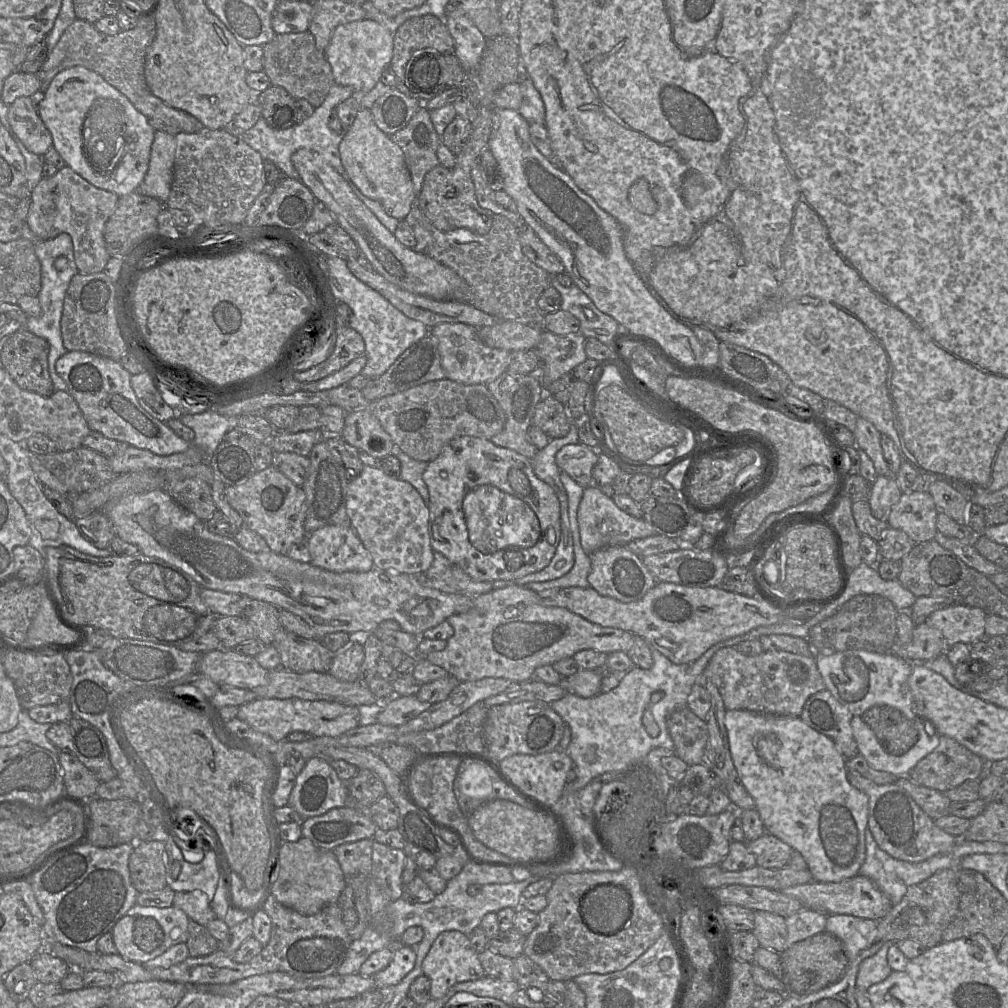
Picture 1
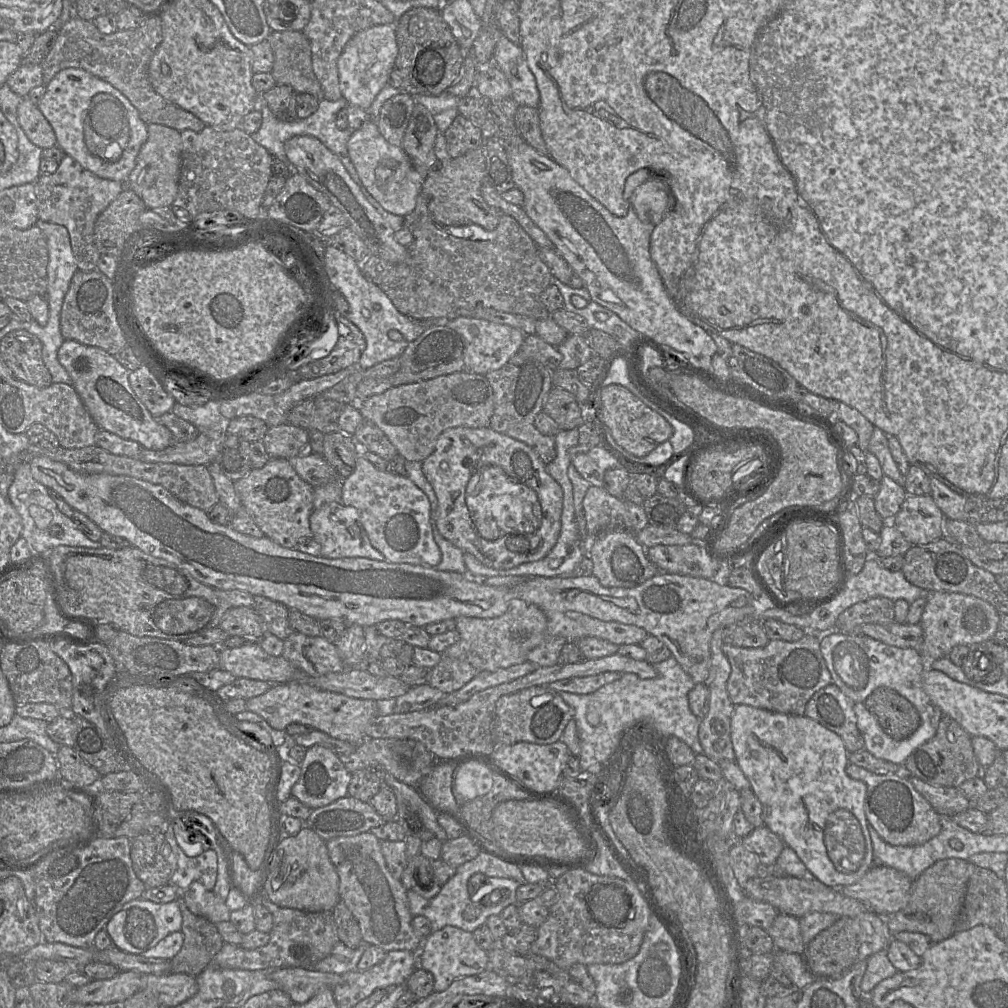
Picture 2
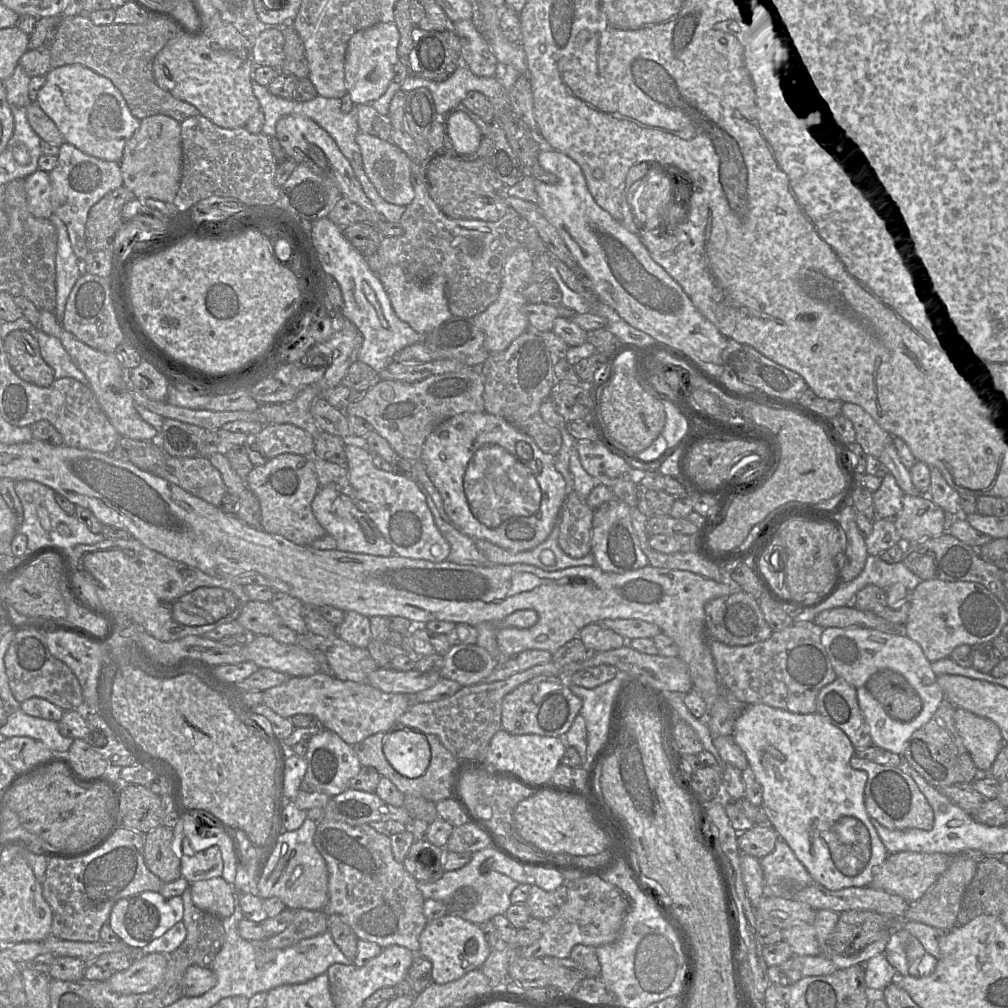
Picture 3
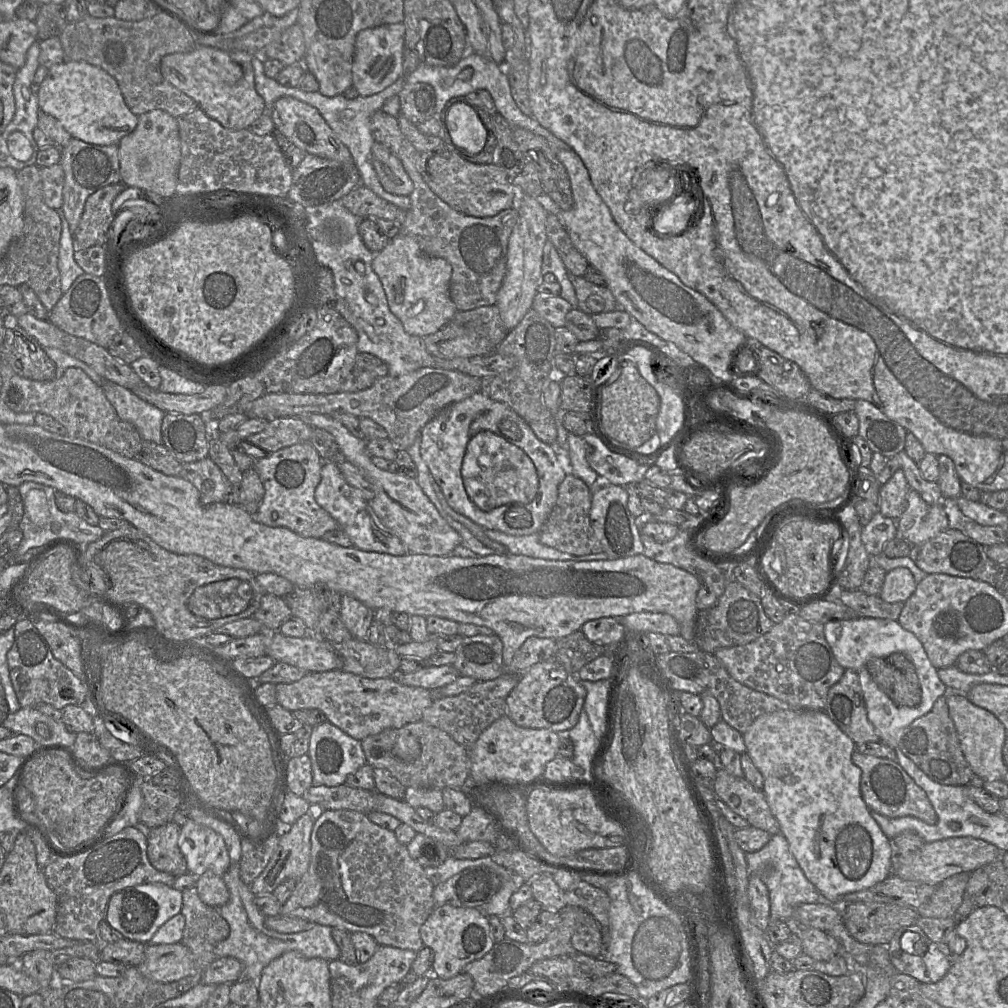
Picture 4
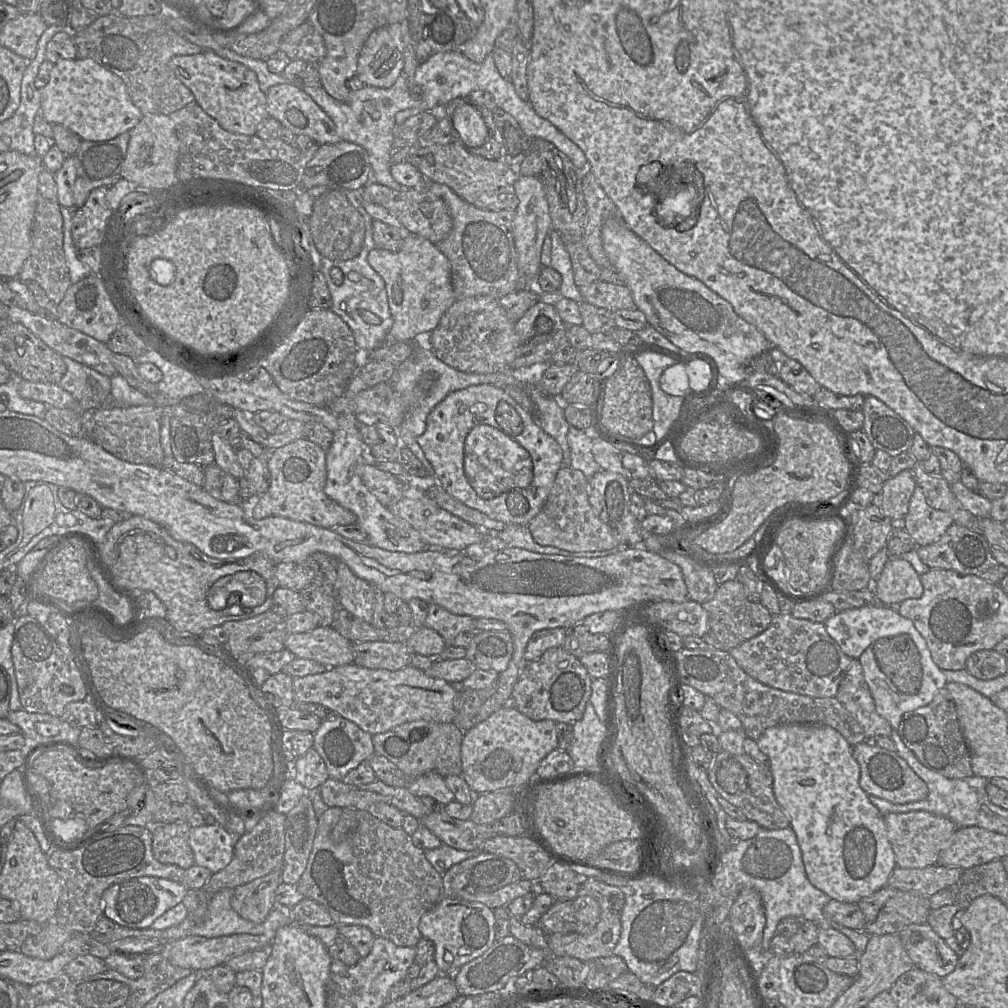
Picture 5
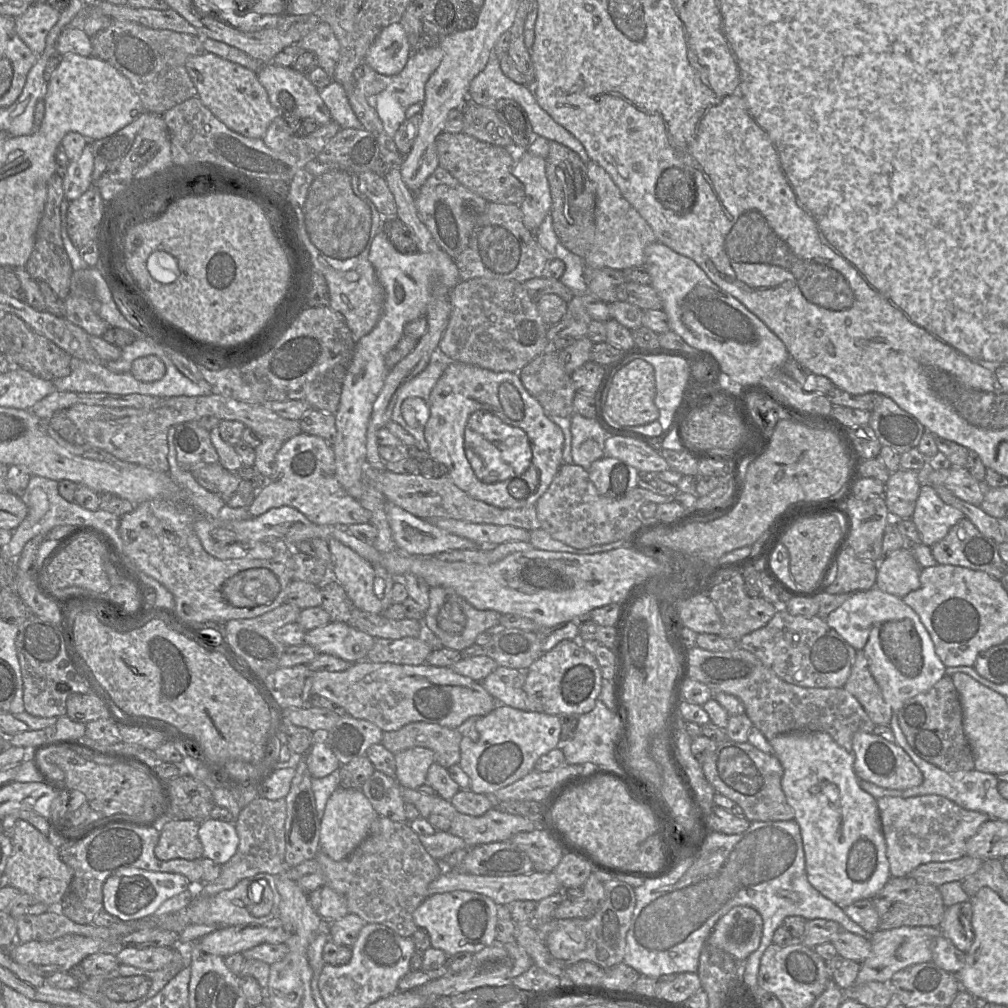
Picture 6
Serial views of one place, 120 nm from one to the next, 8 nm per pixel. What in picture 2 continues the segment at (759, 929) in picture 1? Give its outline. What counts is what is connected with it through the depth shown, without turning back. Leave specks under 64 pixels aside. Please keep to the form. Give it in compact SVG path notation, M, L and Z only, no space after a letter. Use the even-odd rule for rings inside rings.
M779 913L772 925L766 930L773 939L776 950L803 955L803 942L799 918Z

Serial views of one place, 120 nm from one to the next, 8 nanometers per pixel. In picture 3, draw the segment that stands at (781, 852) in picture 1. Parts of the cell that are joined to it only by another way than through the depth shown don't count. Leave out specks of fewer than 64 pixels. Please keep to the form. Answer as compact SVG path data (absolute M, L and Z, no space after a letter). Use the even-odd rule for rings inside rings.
M755 824L752 828L738 832L737 842L741 853L761 859L770 854L776 845L778 834L770 824Z

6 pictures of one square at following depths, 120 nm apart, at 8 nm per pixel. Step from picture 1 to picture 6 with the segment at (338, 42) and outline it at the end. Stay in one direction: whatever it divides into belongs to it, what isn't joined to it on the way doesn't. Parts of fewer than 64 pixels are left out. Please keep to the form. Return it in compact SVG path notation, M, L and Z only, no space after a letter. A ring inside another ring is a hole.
M401 23L385 27L369 48L364 62L379 74L400 73L412 53L408 36Z

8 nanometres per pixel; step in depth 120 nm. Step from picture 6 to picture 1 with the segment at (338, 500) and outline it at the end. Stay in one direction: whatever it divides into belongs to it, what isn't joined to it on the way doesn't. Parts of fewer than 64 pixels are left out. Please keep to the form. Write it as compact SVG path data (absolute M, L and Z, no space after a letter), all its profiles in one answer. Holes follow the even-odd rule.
M274 466L253 473L242 483L226 486L226 497L243 520L243 525L263 537L269 549L277 554L286 555L292 545L305 541L305 493L302 487L295 485L289 478L277 470Z

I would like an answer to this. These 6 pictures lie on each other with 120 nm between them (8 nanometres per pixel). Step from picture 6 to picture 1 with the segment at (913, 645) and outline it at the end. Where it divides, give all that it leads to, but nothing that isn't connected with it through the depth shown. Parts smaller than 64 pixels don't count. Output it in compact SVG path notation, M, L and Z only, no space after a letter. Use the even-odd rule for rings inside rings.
M874 706L861 717L875 734L882 749L890 755L904 755L918 740L918 731L913 722L894 707Z

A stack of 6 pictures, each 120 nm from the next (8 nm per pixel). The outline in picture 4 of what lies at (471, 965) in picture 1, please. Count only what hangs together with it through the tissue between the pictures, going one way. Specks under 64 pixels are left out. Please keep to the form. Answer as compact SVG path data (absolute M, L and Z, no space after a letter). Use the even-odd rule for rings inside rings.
M447 904L434 908L420 928L420 937L434 953L432 975L443 980L460 974L467 964L481 959L494 946L488 917L481 909Z

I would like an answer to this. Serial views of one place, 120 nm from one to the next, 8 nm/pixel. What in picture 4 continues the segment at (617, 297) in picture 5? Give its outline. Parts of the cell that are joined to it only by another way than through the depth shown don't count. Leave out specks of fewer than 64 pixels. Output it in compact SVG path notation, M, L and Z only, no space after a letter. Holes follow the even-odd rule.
M570 275L570 280L578 298L578 308L584 313L594 315L619 308L618 302L606 285L596 285L583 276Z

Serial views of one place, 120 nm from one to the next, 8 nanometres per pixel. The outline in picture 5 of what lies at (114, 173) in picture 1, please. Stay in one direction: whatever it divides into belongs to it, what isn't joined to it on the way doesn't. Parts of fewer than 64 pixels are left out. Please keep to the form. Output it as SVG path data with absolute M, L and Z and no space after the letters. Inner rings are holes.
M60 59L50 72L48 83L41 91L41 114L50 124L60 124L77 133L82 140L108 141L130 131L143 114L134 105L123 80L92 59Z

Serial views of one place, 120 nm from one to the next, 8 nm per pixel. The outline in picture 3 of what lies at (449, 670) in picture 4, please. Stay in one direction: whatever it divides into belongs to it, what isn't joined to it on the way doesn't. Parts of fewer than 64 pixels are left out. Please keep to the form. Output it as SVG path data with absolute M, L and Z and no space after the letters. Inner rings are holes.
M390 667L371 672L366 681L369 685L386 693L403 693L409 696L435 685L441 676L439 672L396 671Z

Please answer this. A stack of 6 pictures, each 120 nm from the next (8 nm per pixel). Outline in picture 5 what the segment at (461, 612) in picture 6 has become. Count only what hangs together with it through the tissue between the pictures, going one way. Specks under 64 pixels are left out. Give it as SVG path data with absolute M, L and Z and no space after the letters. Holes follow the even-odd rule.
M428 604L425 626L438 632L447 646L452 646L455 637L475 629L476 619L466 615L455 615L436 604Z

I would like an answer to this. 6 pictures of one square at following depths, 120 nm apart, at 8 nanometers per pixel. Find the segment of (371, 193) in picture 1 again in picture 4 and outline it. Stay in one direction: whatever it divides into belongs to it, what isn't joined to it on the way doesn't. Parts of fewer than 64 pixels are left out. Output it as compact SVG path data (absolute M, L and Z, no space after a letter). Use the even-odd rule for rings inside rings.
M374 142L371 162L385 191L398 196L409 196L413 192L413 182L402 162L385 145Z

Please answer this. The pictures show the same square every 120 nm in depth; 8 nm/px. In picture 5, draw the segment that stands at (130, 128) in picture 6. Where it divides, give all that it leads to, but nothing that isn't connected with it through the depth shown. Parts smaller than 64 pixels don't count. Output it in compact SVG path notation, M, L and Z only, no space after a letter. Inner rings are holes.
M124 132L108 141L82 140L74 154L77 177L74 184L74 209L81 208L90 192L100 186L110 187L121 177L130 132Z

